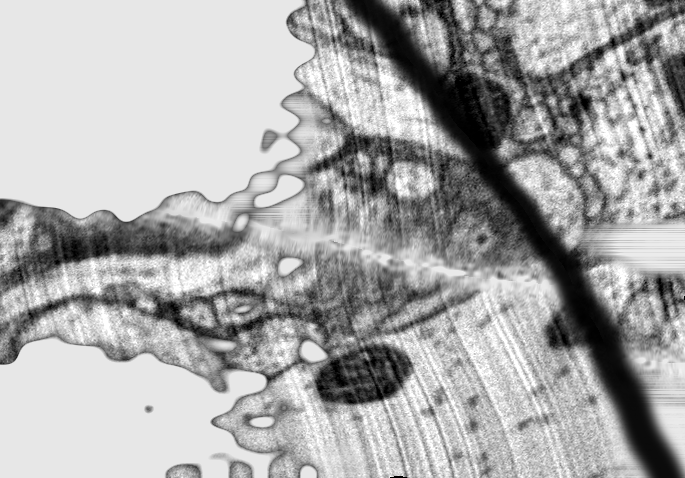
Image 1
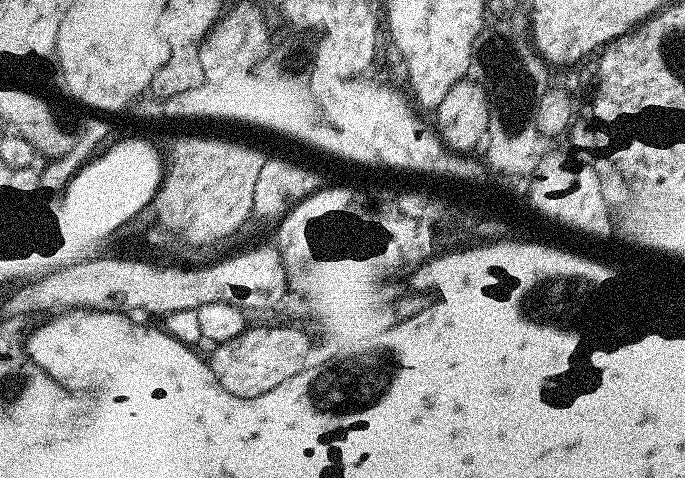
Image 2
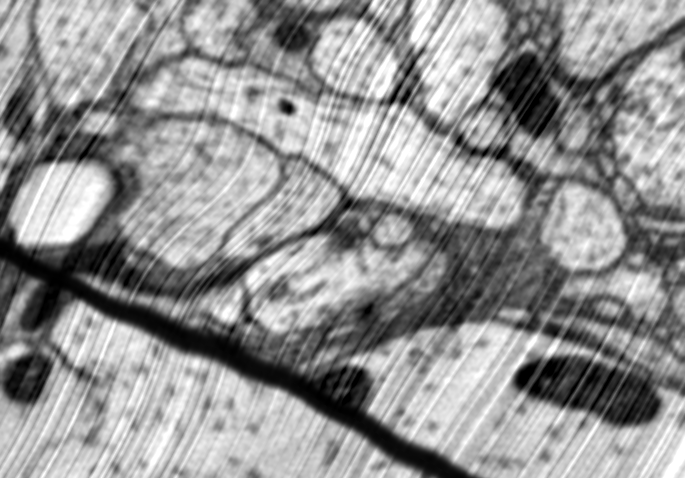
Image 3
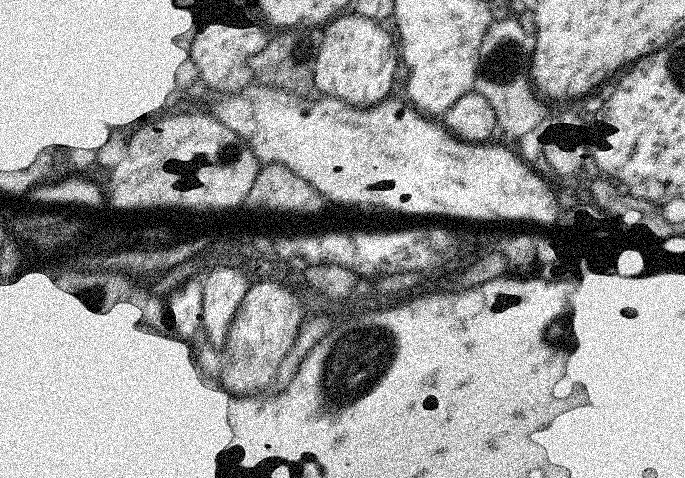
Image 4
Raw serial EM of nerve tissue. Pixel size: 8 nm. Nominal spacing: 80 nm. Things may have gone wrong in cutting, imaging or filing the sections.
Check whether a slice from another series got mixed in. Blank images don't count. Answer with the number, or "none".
none

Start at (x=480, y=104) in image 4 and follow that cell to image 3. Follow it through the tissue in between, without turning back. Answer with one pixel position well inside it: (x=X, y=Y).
(x=483, y=128)

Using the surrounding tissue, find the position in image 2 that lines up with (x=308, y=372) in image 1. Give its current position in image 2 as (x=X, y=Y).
(x=293, y=385)

